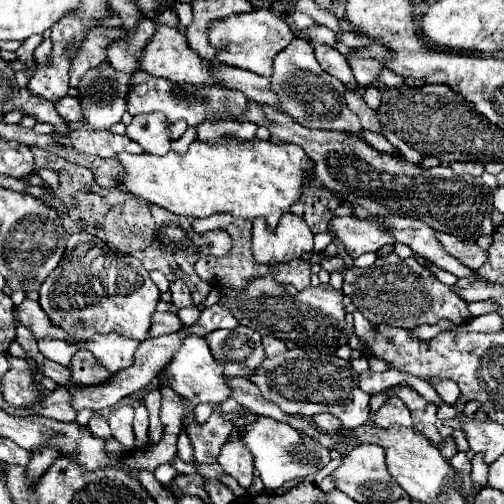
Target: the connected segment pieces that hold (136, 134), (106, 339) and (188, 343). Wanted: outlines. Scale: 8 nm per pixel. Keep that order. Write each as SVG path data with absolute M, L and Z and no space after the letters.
M151 112L149 116L135 116L127 126L127 136L135 140L145 152L163 156L171 148L171 122L165 120L159 112Z
M95 334L89 342L79 344L81 348L87 348L95 354L95 358L109 370L125 370L133 364L133 354L137 350L137 340L125 338L121 334Z
M197 336L185 338L181 344L181 350L173 358L173 362L167 366L167 370L161 374L161 378L167 380L165 386L173 388L177 394L181 394L191 404L189 406L191 412L201 402L219 404L231 396L231 388L227 384L227 376L223 372L223 366L217 364L217 360L213 360L213 356L209 352L209 344L205 338L197 338Z

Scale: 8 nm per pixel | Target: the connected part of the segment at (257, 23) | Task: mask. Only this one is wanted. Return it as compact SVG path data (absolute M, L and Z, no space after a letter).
M255 10L251 14L241 14L241 16L229 16L225 20L217 20L209 28L209 40L213 46L223 46L223 50L217 52L217 60L227 66L235 66L241 70L255 72L259 76L271 76L273 74L273 58L285 50L291 40L295 38L291 26L275 16L269 10Z

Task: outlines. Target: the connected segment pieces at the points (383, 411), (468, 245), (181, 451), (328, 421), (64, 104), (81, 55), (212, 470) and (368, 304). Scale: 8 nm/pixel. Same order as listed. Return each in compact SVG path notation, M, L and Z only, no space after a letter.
M389 398L375 414L375 420L373 420L375 426L379 428L391 428L391 424L395 426L413 426L411 422L411 414L407 410L407 406L399 400L399 398Z
M437 232L437 240L445 246L449 254L453 254L457 260L461 260L473 270L481 268L487 262L487 250L479 248L475 240L455 238L453 234L445 234L445 232Z
M185 426L181 428L179 438L177 438L177 456L179 456L183 462L187 462L187 464L189 464L189 460L193 458L191 440L189 440L189 436L187 436L187 432L185 432Z
M317 414L317 416L313 416L313 422L329 434L339 434L341 432L341 424L333 414Z
M65 96L65 98L61 98L59 102L55 102L55 108L57 108L57 112L61 114L61 118L63 118L65 122L71 122L71 124L83 122L83 106L81 106L79 98Z
M101 26L93 28L89 36L83 40L81 48L77 50L77 56L73 58L73 64L69 70L69 76L71 76L69 84L77 86L89 68L99 68L101 64L109 62L107 48L109 48L109 42L105 42L105 28Z
M191 460L191 464L195 466L195 472L199 474L199 476L203 476L203 478L219 478L221 474L225 474L223 472L223 468L215 462L215 464L197 464L195 460Z
M395 252L379 256L375 264L367 268L349 268L343 276L343 294L351 298L357 310L371 324L389 324L411 330L421 324L437 324L449 320L453 324L465 324L469 320L467 302L461 300L451 286L439 282L425 266L415 258L399 258Z

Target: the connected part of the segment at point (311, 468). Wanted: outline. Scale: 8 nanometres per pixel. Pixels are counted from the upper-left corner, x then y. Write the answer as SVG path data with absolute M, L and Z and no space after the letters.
M257 416L257 422L245 426L245 432L241 438L249 448L249 452L255 456L255 468L263 478L265 490L275 490L283 482L315 474L329 462L329 450L321 446L317 440L313 440L307 434L301 436L299 430L291 428L289 424L277 422L267 416Z

